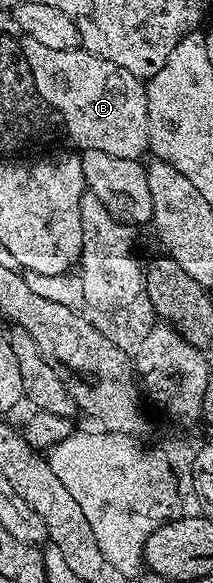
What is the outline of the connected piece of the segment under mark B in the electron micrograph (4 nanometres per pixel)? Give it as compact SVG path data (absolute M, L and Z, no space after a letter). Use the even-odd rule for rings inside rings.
M29 37L22 39L21 49L37 92L56 110L65 134L79 148L136 160L148 153L147 87L133 72L125 72L125 68L101 60L88 50L45 48L45 44Z

